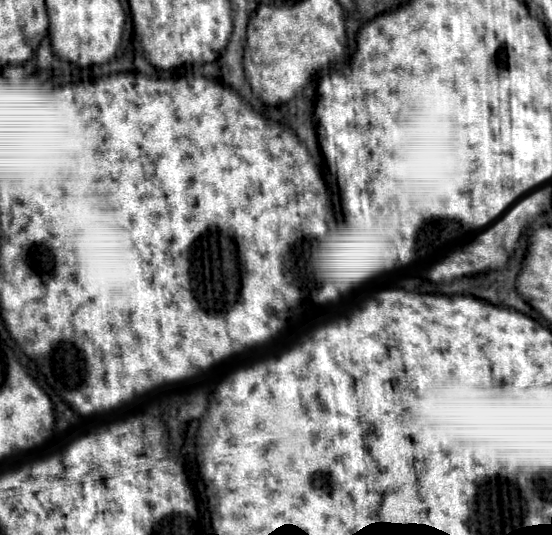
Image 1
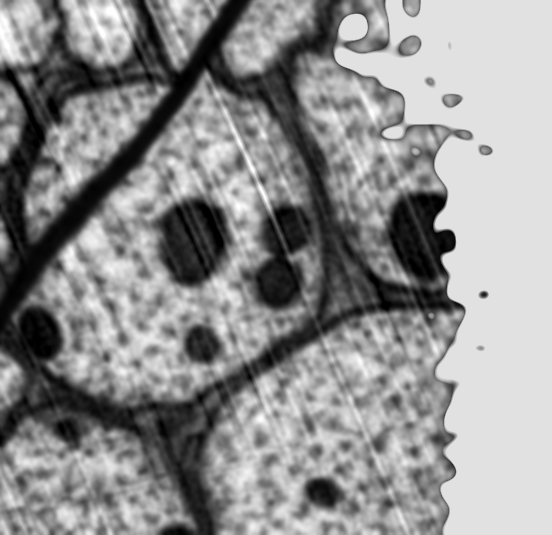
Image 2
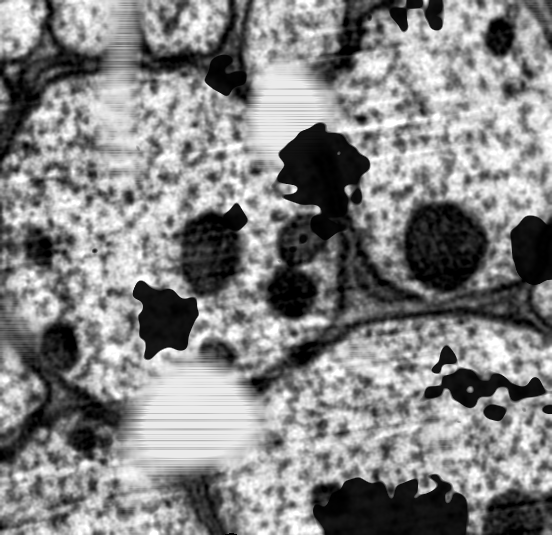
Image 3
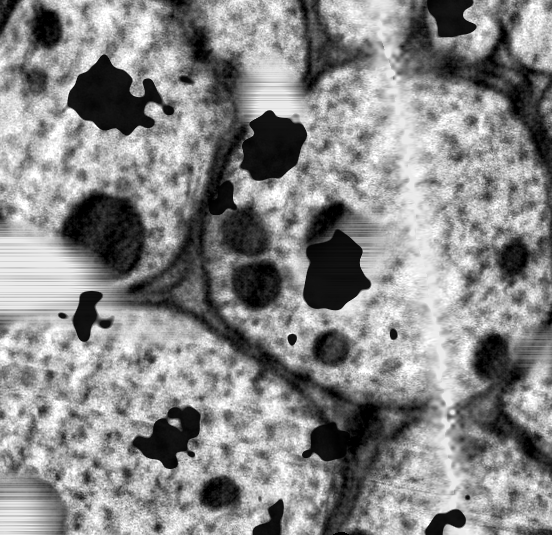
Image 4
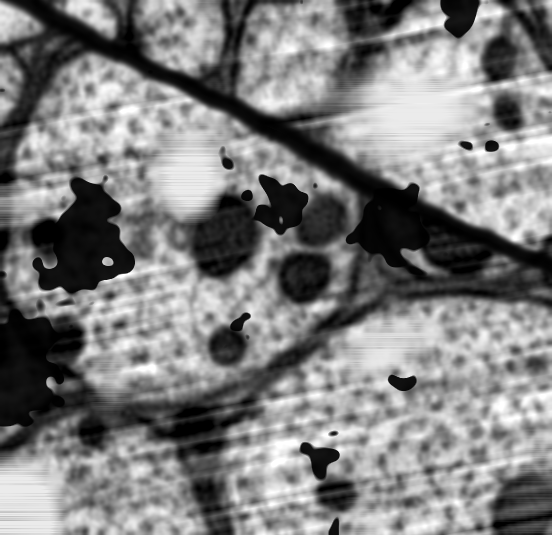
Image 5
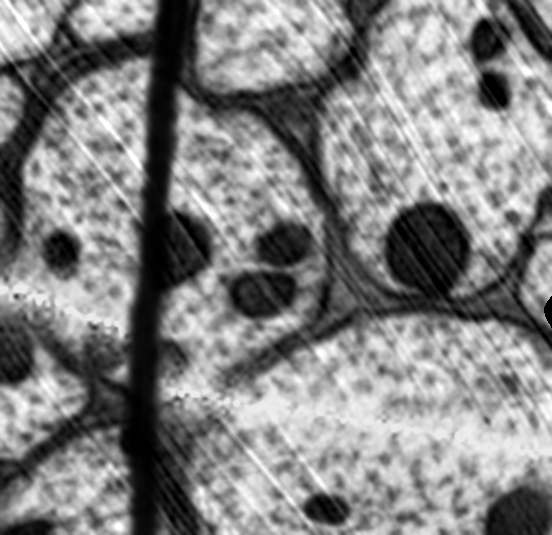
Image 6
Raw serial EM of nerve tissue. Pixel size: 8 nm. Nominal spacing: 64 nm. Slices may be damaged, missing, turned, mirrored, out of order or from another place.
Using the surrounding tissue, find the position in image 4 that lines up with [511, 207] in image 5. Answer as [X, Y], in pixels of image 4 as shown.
[31, 180]

